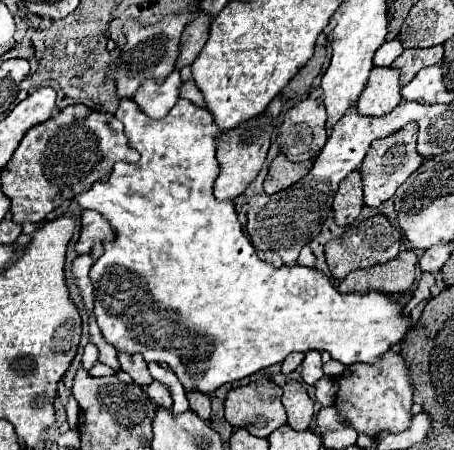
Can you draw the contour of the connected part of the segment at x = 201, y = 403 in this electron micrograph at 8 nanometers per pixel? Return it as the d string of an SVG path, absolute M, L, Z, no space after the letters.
M188 393L188 401L190 401L190 409L198 417L208 421L208 417L210 417L210 397L204 395L204 393Z

